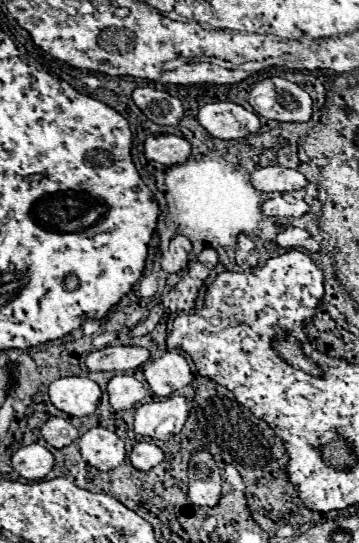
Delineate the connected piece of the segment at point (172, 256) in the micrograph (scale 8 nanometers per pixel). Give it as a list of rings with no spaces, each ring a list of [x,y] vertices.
[[[174,236],[170,240],[168,250],[162,256],[162,270],[164,272],[180,272],[188,264],[188,254],[192,250],[192,244],[186,236]]]

